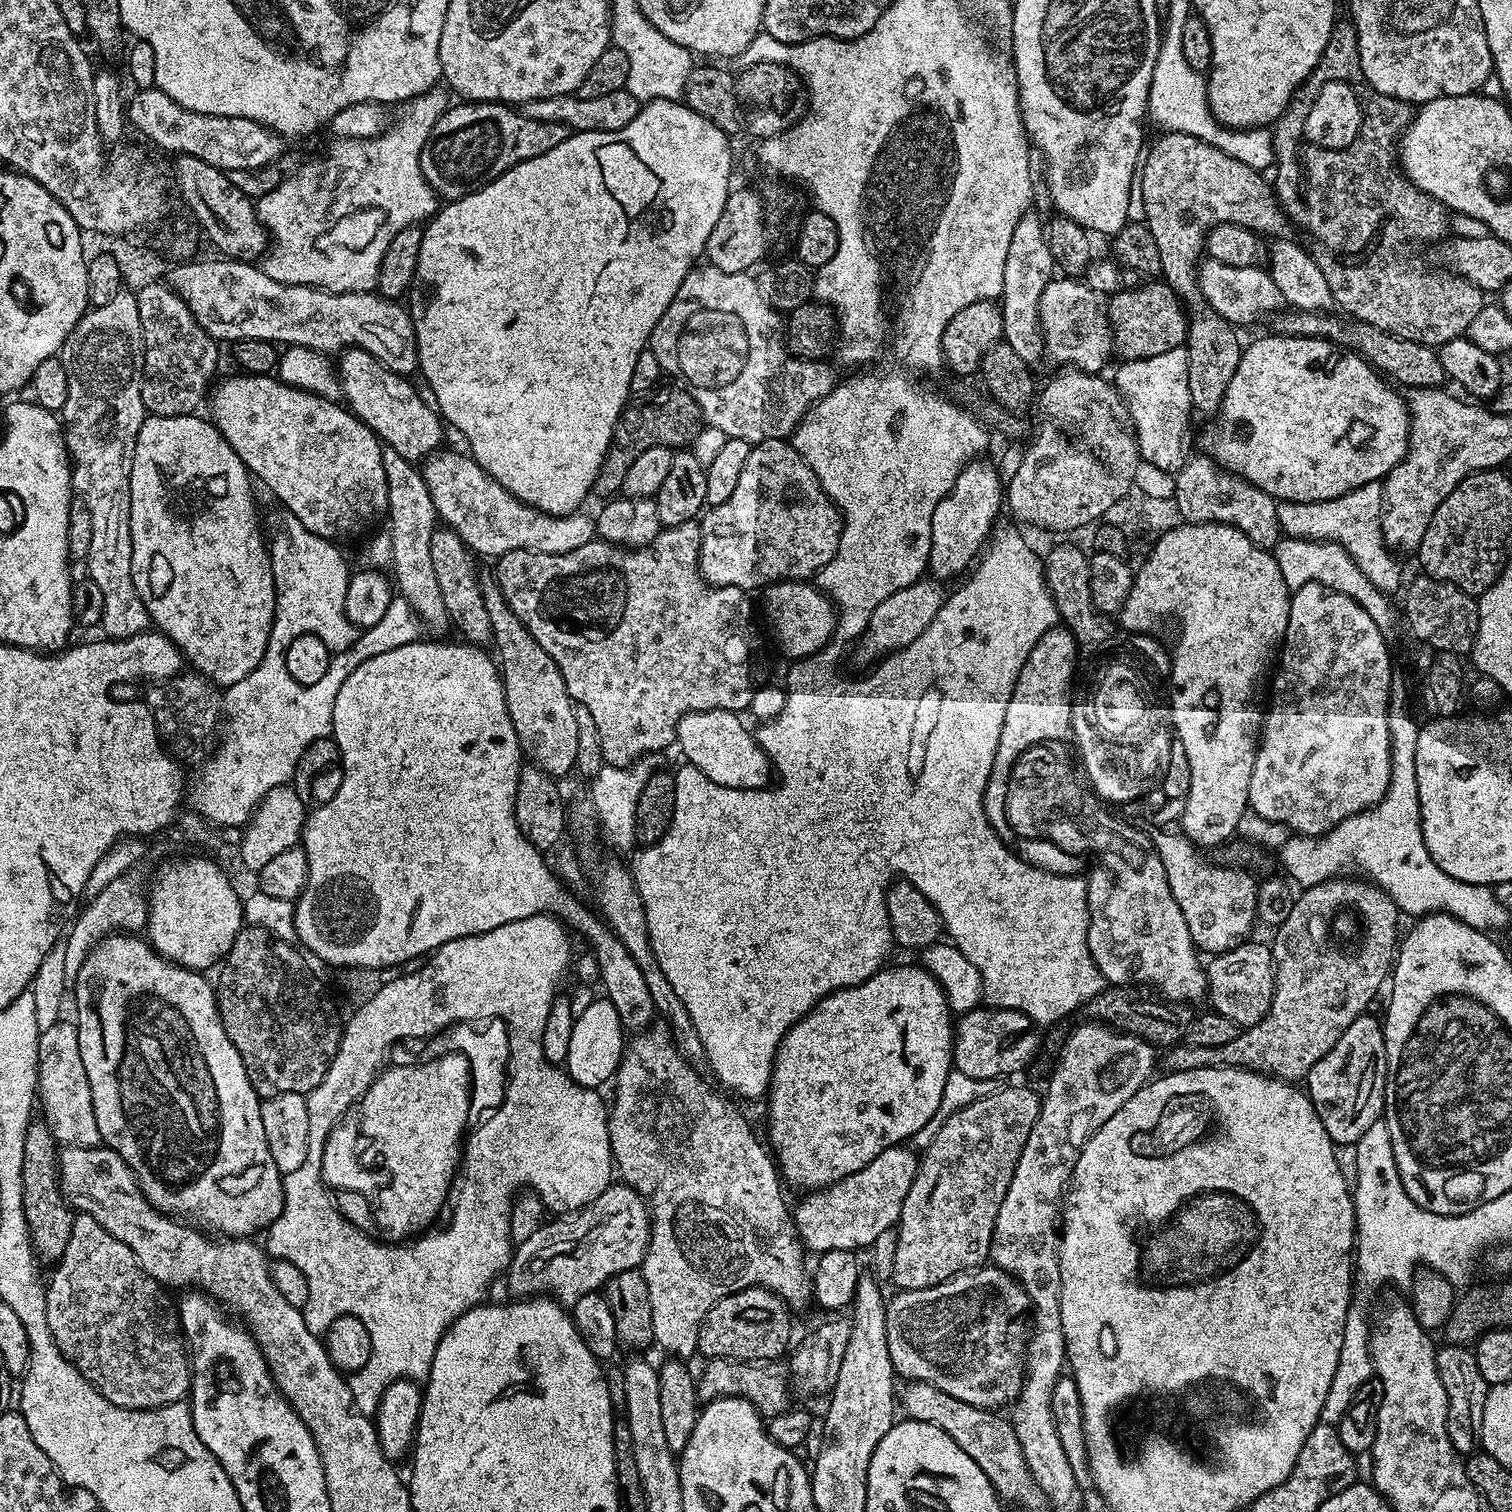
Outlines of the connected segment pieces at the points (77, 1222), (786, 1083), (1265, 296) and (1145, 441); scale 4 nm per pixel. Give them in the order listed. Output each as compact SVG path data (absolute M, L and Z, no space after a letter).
M83 1214L77 1215L72 1221L70 1242L66 1242L66 1254L51 1269L52 1277L46 1280L46 1322L50 1326L50 1334L58 1346L58 1350L67 1358L89 1382L102 1393L114 1406L134 1410L161 1408L167 1404L181 1403L189 1395L192 1386L192 1365L190 1352L186 1347L186 1336L180 1327L180 1314L174 1300L168 1297L169 1289L158 1283L138 1262L138 1258L126 1246L126 1242L118 1242L114 1234L110 1234L94 1218Z
M900 964L893 972L878 971L870 978L866 978L866 982L828 993L782 1038L782 1042L776 1050L776 1061L772 1064L772 1082L768 1085L766 1097L769 1140L767 1143L774 1153L781 1177L787 1183L789 1180L794 1187L808 1188L804 1190L819 1190L827 1188L830 1184L837 1184L842 1178L862 1170L862 1166L874 1162L874 1158L878 1158L878 1154L882 1154L882 1150L903 1145L908 1140L911 1141L934 1118L934 1114L938 1110L938 1102L942 1102L942 1094L949 1087L948 1075L953 1075L954 1072L952 1063L954 1013L948 1007L948 999L940 983L923 966L913 964Z
M1211 258L1201 259L1198 265L1198 275L1200 292L1204 295L1204 301L1233 326L1252 324L1255 320L1262 319L1263 316L1270 315L1271 317L1279 313L1285 307L1285 300L1278 286L1274 286L1271 271L1261 268L1256 264L1228 266L1226 262L1218 262Z
M1187 347L1166 350L1166 354L1154 354L1154 358L1126 360L1119 366L1114 385L1128 407L1141 461L1156 468L1179 469L1182 463L1180 435L1184 432L1184 404L1186 408L1188 391Z

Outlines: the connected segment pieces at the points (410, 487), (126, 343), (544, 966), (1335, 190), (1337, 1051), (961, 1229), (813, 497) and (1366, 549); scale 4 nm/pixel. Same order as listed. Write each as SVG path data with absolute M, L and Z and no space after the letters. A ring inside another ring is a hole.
M389 447L384 448L382 466L386 470L388 487L386 516L392 537L390 568L396 571L395 587L427 627L428 624L432 628L449 627L446 602L442 602L442 590L438 590L438 578L434 575L434 562L430 558L430 538L436 533L438 517L434 502L430 502L430 490L426 490L424 473L413 461L402 458L398 450Z
M122 290L118 294L114 294L114 298L110 298L110 302L106 302L106 306L98 306L85 312L84 317L76 323L74 330L66 338L66 342L60 347L58 353L62 366L66 366L66 382L70 382L70 398L66 398L66 406L62 413L62 427L64 429L64 445L68 448L68 455L72 466L72 490L77 497L84 496L82 504L88 509L90 523L93 526L90 550L86 559L86 566L88 566L86 576L87 579L94 582L94 586L98 586L98 590L102 590L102 618L100 619L99 627L101 629L104 628L103 635L110 640L125 640L139 632L149 631L150 628L148 611L138 594L138 590L134 586L134 578L132 577L132 535L130 534L130 474L134 466L134 446L138 442L138 430L142 426L146 415L144 403L142 402L145 343L146 333L140 329L140 315L136 305L136 292Z
M539 914L530 918L522 918L518 922L506 922L506 926L498 926L494 930L486 930L482 934L474 934L466 938L458 938L446 942L435 952L431 953L426 962L426 966L417 973L409 974L402 978L397 978L389 985L383 985L380 991L364 1004L359 1005L358 1012L352 1016L352 1024L345 1023L342 1028L340 1037L340 1049L336 1052L332 1064L326 1070L326 1078L322 1078L322 1082L314 1089L313 1092L307 1093L306 1111L310 1114L310 1147L306 1150L306 1158L302 1161L302 1166L298 1166L298 1170L290 1170L283 1173L284 1177L284 1205L282 1206L282 1214L278 1214L276 1221L266 1229L268 1236L268 1244L266 1243L266 1252L269 1257L277 1256L280 1260L289 1260L302 1275L308 1279L308 1301L302 1304L304 1321L311 1332L324 1334L328 1331L331 1324L342 1315L353 1315L354 1318L361 1319L365 1323L366 1329L370 1334L370 1358L366 1364L351 1373L347 1377L350 1390L356 1399L358 1410L372 1414L375 1413L379 1406L379 1400L383 1396L388 1384L396 1380L412 1380L423 1381L427 1377L432 1359L434 1358L434 1350L438 1350L438 1342L444 1337L445 1332L459 1316L466 1310L476 1307L485 1299L484 1296L488 1292L488 1287L492 1284L492 1279L496 1275L503 1273L508 1265L512 1263L512 1254L514 1251L514 1243L511 1236L511 1228L506 1228L504 1236L494 1234L492 1236L478 1236L476 1244L468 1244L462 1252L432 1252L432 1250L424 1250L422 1241L419 1238L413 1239L411 1242L385 1242L375 1235L369 1234L362 1228L355 1228L349 1220L340 1213L339 1206L336 1205L333 1193L330 1191L320 1171L322 1170L322 1154L324 1153L324 1145L328 1143L328 1135L332 1129L336 1127L344 1118L345 1112L361 1099L366 1089L372 1085L372 1081L376 1079L381 1071L382 1065L385 1063L384 1055L395 1046L399 1040L416 1040L419 1036L431 1038L452 1027L454 1022L480 1022L485 1018L499 1018L508 1025L508 1070L506 1073L506 1087L504 1090L504 1101L499 1108L495 1109L483 1122L475 1125L467 1133L466 1139L462 1144L462 1155L460 1157L460 1167L456 1170L456 1177L452 1179L452 1191L450 1196L514 1196L521 1189L527 1186L532 1189L535 1184L542 1184L544 1180L544 1172L546 1168L560 1168L560 1172L568 1174L568 1180L572 1180L572 1196L588 1196L591 1200L598 1198L598 1194L606 1191L609 1184L614 1180L614 1161L612 1158L612 1147L610 1146L610 1134L608 1133L609 1109L606 1107L606 1100L603 1100L601 1094L594 1088L583 1088L580 1084L575 1084L571 1076L563 1067L555 1064L548 1064L542 1052L542 1032L545 1029L547 1015L550 1014L551 1004L558 997L556 991L556 983L564 976L564 971L568 968L568 959L572 956L572 944L568 941L570 932L567 927L555 915Z
M1314 66L1314 70L1304 79L1304 83L1292 95L1284 115L1276 119L1271 129L1276 147L1274 191L1285 217L1291 223L1293 220L1308 227L1308 236L1312 241L1307 241L1306 247L1312 253L1314 262L1318 262L1318 270L1322 270L1335 307L1340 307L1341 313L1349 312L1353 321L1369 324L1392 336L1399 336L1401 340L1413 340L1419 344L1443 346L1451 340L1461 339L1467 333L1470 322L1474 322L1478 310L1482 310L1486 296L1466 278L1440 266L1423 268L1416 261L1423 244L1435 245L1445 239L1444 231L1448 228L1450 213L1442 202L1418 190L1418 186L1410 182L1400 167L1398 141L1404 135L1404 129L1412 123L1413 105L1407 100L1395 100L1378 94L1378 90L1371 88L1364 76L1361 80L1324 80L1324 84L1340 84L1348 88L1358 108L1358 128L1352 140L1342 146L1328 146L1308 136L1308 120L1313 110L1304 108L1304 100L1308 100L1312 80L1316 80L1313 72L1320 72L1319 66Z
M1372 1014L1354 1018L1354 1022L1342 1030L1342 1038L1334 1042L1330 1054L1323 1056L1306 1077L1308 1096L1333 1144L1354 1146L1358 1138L1383 1117L1387 1073L1383 1023Z
M1000 1088L997 1092L992 1092L989 1096L984 1096L981 1100L972 1100L965 1103L950 1118L946 1118L940 1124L940 1129L934 1134L934 1138L923 1149L919 1157L920 1165L916 1171L914 1182L910 1186L910 1194L906 1194L906 1202L902 1202L902 1214L900 1222L896 1228L897 1250L894 1257L894 1268L891 1276L891 1283L900 1284L896 1286L920 1286L925 1282L939 1282L948 1280L960 1272L971 1272L974 1268L979 1268L989 1259L992 1251L992 1231L994 1222L998 1218L998 1208L1002 1206L1002 1198L1006 1198L1006 1190L1010 1186L1010 1178L1014 1178L1014 1166L1018 1166L1018 1158L1022 1158L1022 1146L1026 1146L1026 1138L1030 1138L1030 1130L1040 1113L1040 1101L1042 1099L1039 1091L1032 1088Z
M787 439L764 440L750 450L738 487L726 502L711 505L703 513L700 526L700 574L710 584L747 589L748 576L764 581L803 580L815 577L832 561L838 550L842 517L840 509L824 493L807 459ZM716 564L732 564L736 572L716 572Z
M1383 483L1358 486L1344 496L1330 498L1322 502L1278 503L1278 522L1285 537L1293 536L1299 540L1325 540L1342 546L1358 562L1358 570L1378 586L1378 590L1389 594L1399 593L1405 583L1400 573L1400 564L1395 560L1393 549L1389 548L1382 534L1382 514L1384 513Z

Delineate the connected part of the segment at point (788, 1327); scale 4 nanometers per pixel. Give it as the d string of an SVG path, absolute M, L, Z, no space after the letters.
M768 1288L738 1290L722 1298L706 1314L698 1338L699 1355L717 1360L779 1361L776 1359L784 1351L785 1355L793 1343L792 1320L788 1317L788 1312L790 1313L790 1305Z

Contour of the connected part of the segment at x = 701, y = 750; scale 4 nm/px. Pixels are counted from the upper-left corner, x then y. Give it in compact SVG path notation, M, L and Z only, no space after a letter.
M726 710L687 712L676 727L676 744L685 756L683 759L718 786L767 788L774 776L772 763L756 743L755 735L744 729L740 719L737 713Z

